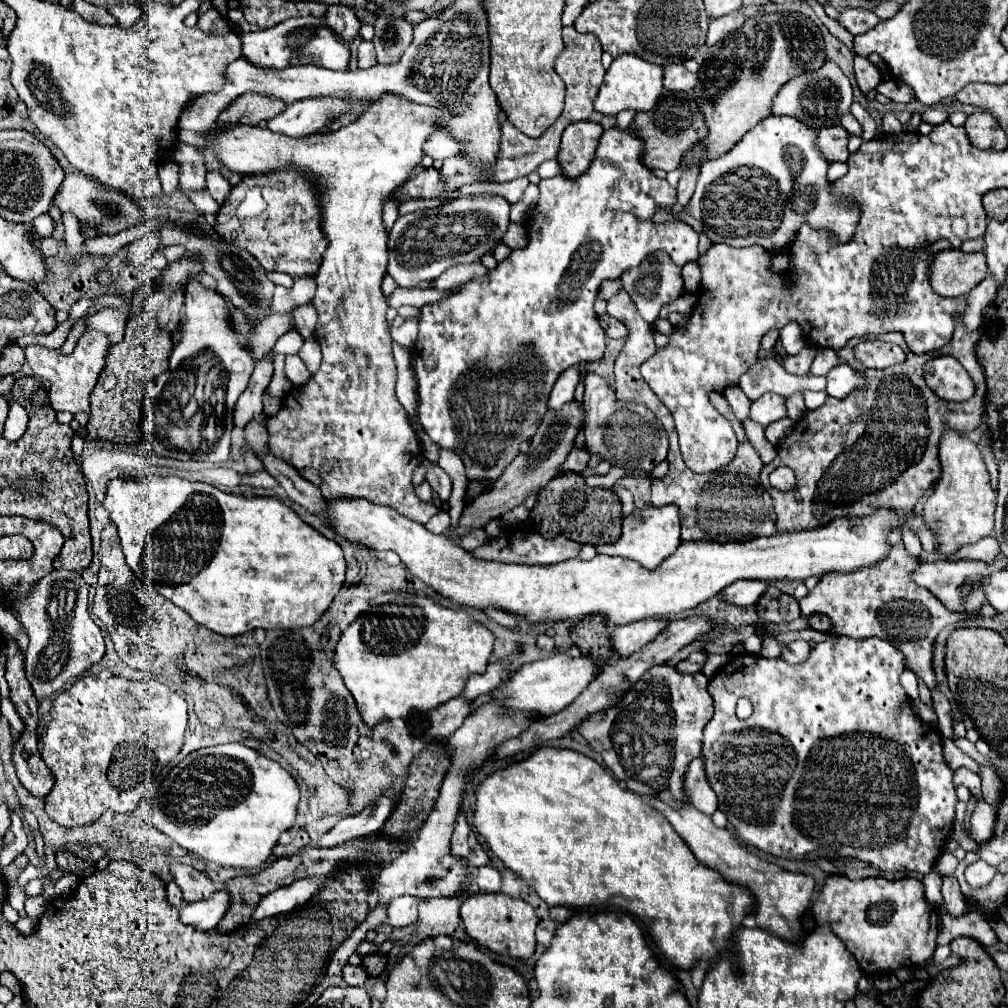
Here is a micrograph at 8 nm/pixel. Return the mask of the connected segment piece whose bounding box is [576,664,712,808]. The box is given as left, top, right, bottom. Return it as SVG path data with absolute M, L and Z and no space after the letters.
M656 664L644 676L644 680L636 682L622 702L616 706L616 716L608 716L610 712L596 712L584 718L576 730L590 742L590 746L604 758L606 766L614 772L614 776L626 782L628 790L638 796L658 796L672 808L680 808L688 802L684 792L684 774L688 764L700 756L702 750L702 730L712 718L712 696L708 692L708 678L704 674L682 674L674 666Z

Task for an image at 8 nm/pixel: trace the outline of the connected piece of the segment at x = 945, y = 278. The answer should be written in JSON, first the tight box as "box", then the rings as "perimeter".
{"box":[930,250,988,298],"perimeter":[[[960,250],[938,252],[932,262],[930,284],[936,294],[956,298],[968,294],[988,274],[984,252],[964,254]]]}

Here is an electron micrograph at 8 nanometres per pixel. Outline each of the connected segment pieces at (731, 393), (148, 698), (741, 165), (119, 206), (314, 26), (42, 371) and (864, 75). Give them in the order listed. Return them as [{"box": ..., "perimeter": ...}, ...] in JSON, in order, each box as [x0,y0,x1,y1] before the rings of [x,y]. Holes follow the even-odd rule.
[{"box":[724,386,752,422],"perimeter":[[[736,386],[736,388],[726,388],[726,390],[724,390],[724,396],[726,396],[732,412],[736,414],[736,418],[738,418],[740,422],[744,422],[744,420],[748,418],[748,408],[750,408],[750,404],[752,404],[752,402],[748,400],[748,396],[744,396],[744,392],[742,392],[738,386]]]},{"box":[42,676,188,828],"perimeter":[[[84,676],[80,678],[72,688],[60,692],[54,702],[52,702],[52,722],[46,728],[46,734],[42,736],[42,760],[46,762],[46,766],[52,770],[56,782],[54,788],[50,790],[50,794],[44,798],[46,800],[46,814],[56,820],[58,824],[66,826],[66,828],[74,828],[74,826],[84,826],[84,824],[92,824],[94,820],[98,820],[104,812],[132,812],[140,798],[150,796],[158,790],[160,782],[162,782],[162,770],[176,758],[176,754],[182,748],[182,740],[184,740],[184,732],[188,728],[188,716],[186,716],[186,700],[172,692],[166,684],[156,682],[156,680],[148,680],[148,682],[134,682],[134,680],[126,680],[120,676]]]},{"box":[686,116,860,252],"perimeter":[[[768,116],[746,132],[728,154],[702,164],[698,186],[686,214],[704,224],[704,234],[712,242],[724,242],[728,246],[758,244],[770,252],[780,252],[794,240],[794,234],[804,222],[816,230],[824,228],[836,244],[844,244],[856,232],[860,208],[852,198],[834,194],[832,182],[826,176],[828,166],[828,160],[824,160],[824,154],[816,146],[816,130],[790,116]],[[750,202],[760,202],[760,214],[756,218],[748,210],[752,206]]]},{"box":[52,174,146,236],"perimeter":[[[66,174],[66,178],[62,182],[62,188],[56,194],[52,204],[58,206],[60,212],[74,212],[78,216],[80,224],[96,226],[100,230],[100,234],[108,234],[108,236],[114,236],[114,234],[118,234],[126,228],[138,226],[146,220],[144,210],[138,204],[134,204],[128,196],[118,194],[118,192],[102,190],[92,182],[92,178],[88,178],[84,174]]]},{"box":[242,16,350,70],"perimeter":[[[314,16],[288,18],[272,28],[242,34],[242,56],[260,68],[290,68],[300,64],[316,64],[328,70],[346,70],[350,62],[350,48],[320,20]]]},{"box":[24,330,110,414],"perimeter":[[[86,330],[80,336],[80,340],[76,342],[76,348],[72,354],[62,354],[60,350],[50,350],[40,344],[26,346],[24,354],[26,354],[26,362],[30,364],[34,376],[38,376],[46,384],[50,404],[56,412],[72,412],[72,414],[86,412],[88,414],[90,412],[90,392],[96,386],[96,380],[100,376],[108,348],[110,348],[108,334]]]},{"box":[854,56,882,94],"perimeter":[[[854,56],[854,74],[856,74],[856,82],[858,82],[858,88],[862,90],[862,94],[868,94],[882,82],[878,68],[868,58]]]}]

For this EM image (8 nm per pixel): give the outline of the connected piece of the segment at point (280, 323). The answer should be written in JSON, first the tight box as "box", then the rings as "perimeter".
{"box":[248,314,292,358],"perimeter":[[[270,314],[268,318],[264,318],[262,322],[254,324],[252,336],[248,336],[248,346],[250,346],[250,354],[254,358],[262,358],[264,354],[268,354],[276,340],[286,334],[288,330],[292,330],[292,314]]]}

